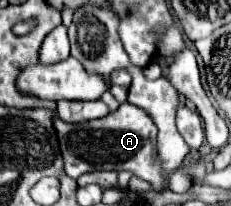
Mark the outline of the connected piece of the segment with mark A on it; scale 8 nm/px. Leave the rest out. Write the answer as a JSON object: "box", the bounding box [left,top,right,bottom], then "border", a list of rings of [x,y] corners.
{"box":[53,102,169,190],"border":[[[125,102],[115,112],[99,120],[91,120],[83,124],[67,124],[57,118],[53,124],[59,136],[59,146],[69,178],[77,180],[81,174],[87,174],[93,168],[117,170],[117,172],[131,170],[137,178],[149,182],[153,190],[169,188],[169,178],[163,174],[159,156],[155,154],[155,142],[157,142],[155,122],[151,122],[151,116],[139,110],[139,106]]]}

